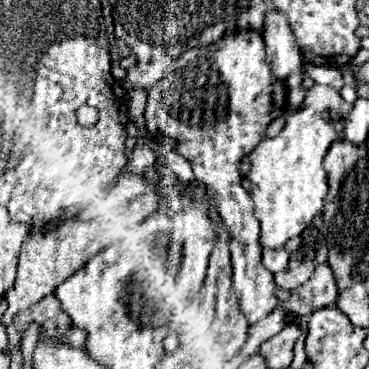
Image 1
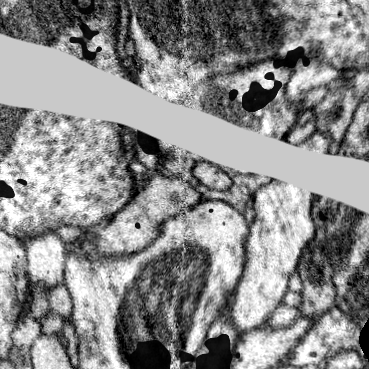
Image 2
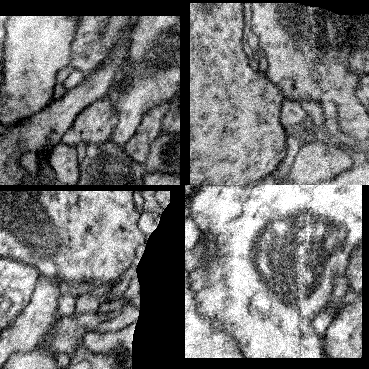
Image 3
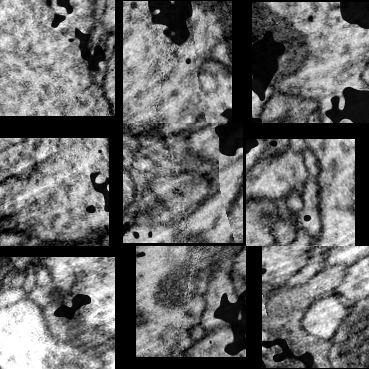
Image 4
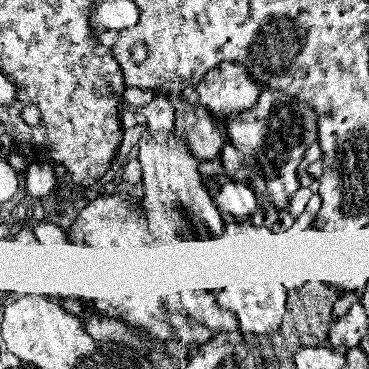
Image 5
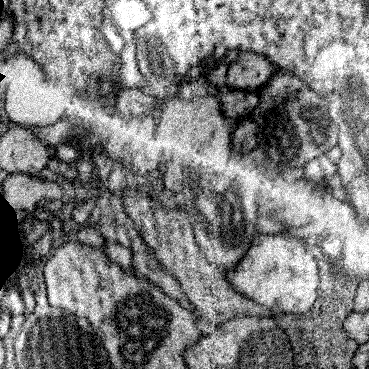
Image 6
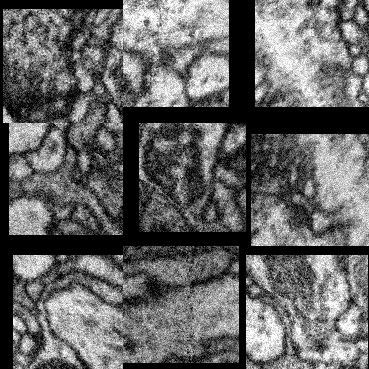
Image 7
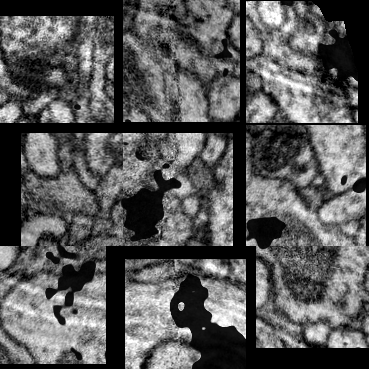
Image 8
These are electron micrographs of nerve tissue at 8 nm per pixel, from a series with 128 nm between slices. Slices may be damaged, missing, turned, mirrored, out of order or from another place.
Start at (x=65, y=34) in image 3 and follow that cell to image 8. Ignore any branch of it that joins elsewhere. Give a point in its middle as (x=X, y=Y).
(x=80, y=326)

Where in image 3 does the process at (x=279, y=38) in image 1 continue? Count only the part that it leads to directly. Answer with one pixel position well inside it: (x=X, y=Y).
(x=263, y=289)

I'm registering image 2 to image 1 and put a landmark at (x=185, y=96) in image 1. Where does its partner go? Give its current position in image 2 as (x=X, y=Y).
(x=208, y=104)

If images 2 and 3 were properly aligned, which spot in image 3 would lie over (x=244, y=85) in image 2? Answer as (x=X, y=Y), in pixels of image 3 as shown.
(x=0, y=263)

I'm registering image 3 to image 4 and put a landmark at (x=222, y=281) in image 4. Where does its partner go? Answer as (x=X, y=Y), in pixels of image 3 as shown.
(x=337, y=263)

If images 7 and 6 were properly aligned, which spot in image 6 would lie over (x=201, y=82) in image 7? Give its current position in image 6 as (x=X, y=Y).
(x=239, y=73)

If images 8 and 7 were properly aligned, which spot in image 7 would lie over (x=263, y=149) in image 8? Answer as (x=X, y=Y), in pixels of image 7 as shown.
(x=259, y=152)

